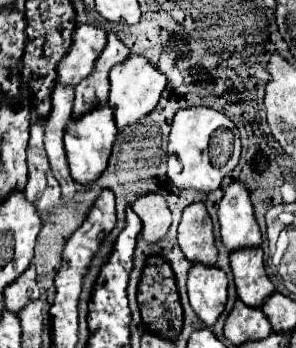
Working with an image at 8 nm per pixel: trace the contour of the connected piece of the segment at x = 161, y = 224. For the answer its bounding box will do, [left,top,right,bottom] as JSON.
[133,192,171,242]

